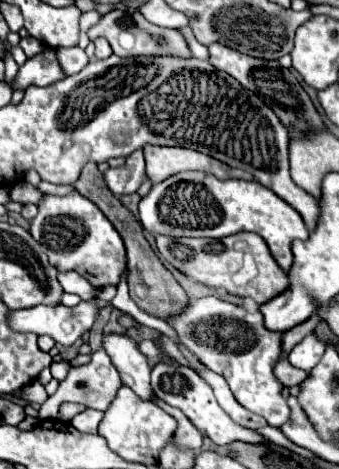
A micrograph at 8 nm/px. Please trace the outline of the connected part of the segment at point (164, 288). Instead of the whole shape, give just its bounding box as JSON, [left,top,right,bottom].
[73,162,189,318]

